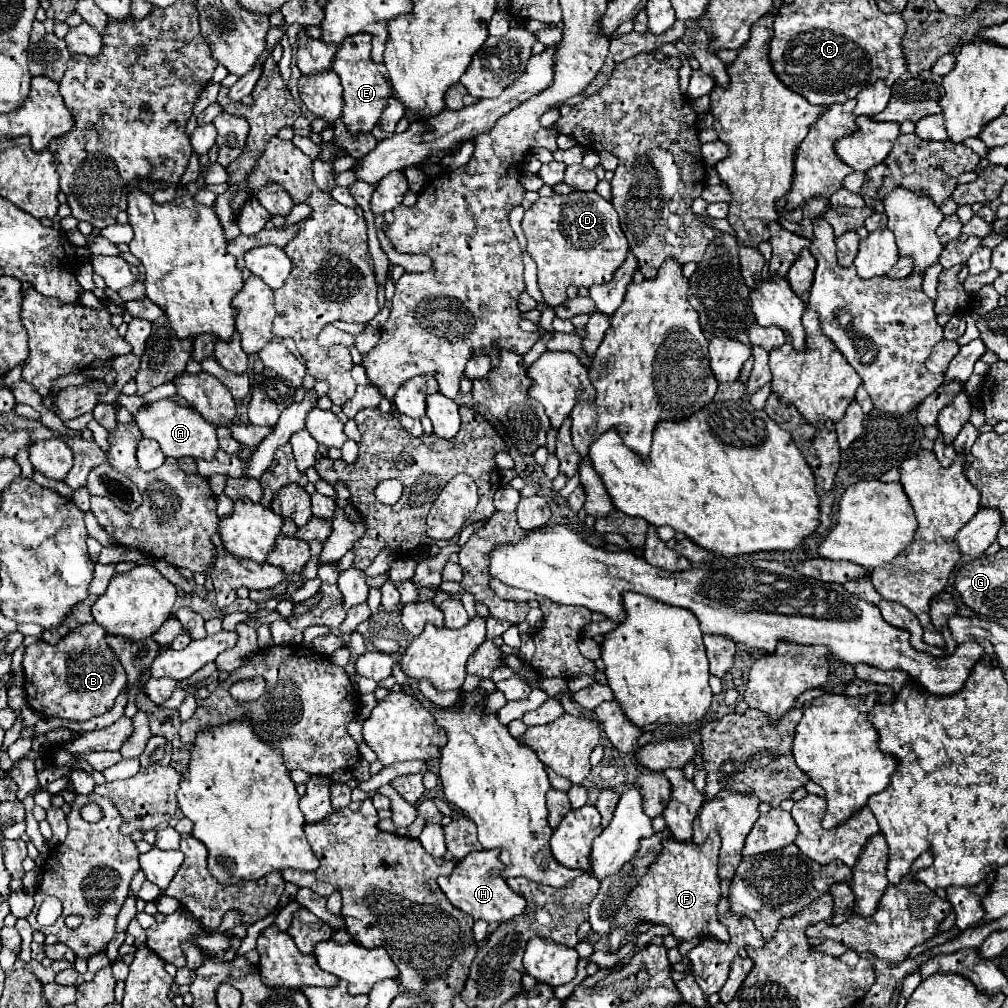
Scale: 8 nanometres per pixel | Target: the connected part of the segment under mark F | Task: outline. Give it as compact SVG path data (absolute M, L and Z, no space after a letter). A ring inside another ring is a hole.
M710 832L708 840L704 844L680 844L676 842L672 836L668 836L666 840L662 840L662 852L658 854L658 860L654 860L654 864L650 864L648 872L642 876L642 880L634 886L634 890L628 894L626 902L618 908L618 914L612 918L610 922L610 952L618 952L618 948L624 942L624 936L634 932L638 922L648 920L654 924L666 924L670 926L672 934L684 942L690 940L694 936L704 938L704 936L716 936L718 940L728 940L728 932L726 926L720 922L718 918L718 900L720 900L720 876L718 876L718 850L720 850L720 840L718 840L718 832Z

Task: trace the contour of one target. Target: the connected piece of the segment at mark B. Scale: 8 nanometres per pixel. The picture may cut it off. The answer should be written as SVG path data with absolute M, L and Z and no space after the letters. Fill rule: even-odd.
M96 622L82 624L82 628L76 628L58 644L38 640L26 648L22 666L28 704L36 712L54 718L90 720L100 716L114 706L116 696L128 686L126 670L106 644L106 630Z

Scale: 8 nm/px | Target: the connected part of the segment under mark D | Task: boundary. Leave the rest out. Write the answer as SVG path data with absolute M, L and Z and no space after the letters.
M570 192L568 196L564 196L564 194L552 194L552 196L548 196L548 198L538 198L528 210L526 210L526 214L524 214L524 220L522 220L522 230L524 230L524 236L526 236L526 240L528 240L528 252L530 252L530 256L534 258L534 262L538 264L538 286L540 286L540 290L542 290L542 294L544 294L544 302L550 306L550 308L556 308L556 306L560 306L560 304L564 304L566 302L566 288L570 286L570 284L574 284L576 288L590 288L590 286L594 286L594 284L606 284L606 282L610 282L612 278L614 278L614 272L624 264L624 260L626 260L626 256L628 256L628 240L626 240L626 236L624 236L624 232L622 232L622 228L620 228L620 220L618 220L618 214L616 214L616 210L614 210L614 206L608 202L608 200L604 200L602 196L598 196L596 192Z

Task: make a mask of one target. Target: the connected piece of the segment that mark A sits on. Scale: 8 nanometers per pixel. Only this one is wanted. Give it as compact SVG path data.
M164 398L164 400L152 402L148 406L142 406L134 414L134 422L138 424L144 438L154 438L160 444L160 448L166 456L172 456L172 458L192 456L192 458L212 460L216 450L218 450L216 428L210 422L202 420L202 416L198 416L198 412L194 412L192 408L180 406L174 400Z

